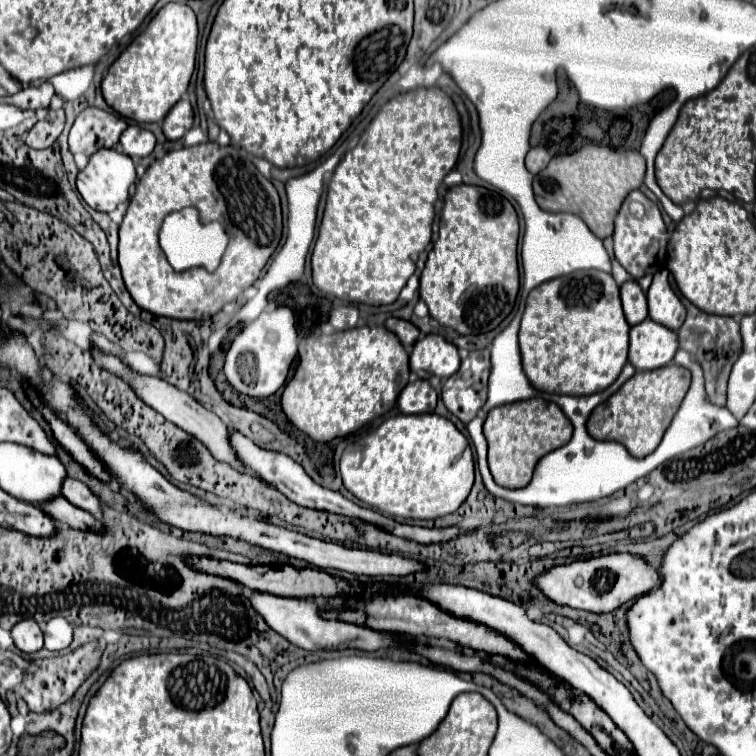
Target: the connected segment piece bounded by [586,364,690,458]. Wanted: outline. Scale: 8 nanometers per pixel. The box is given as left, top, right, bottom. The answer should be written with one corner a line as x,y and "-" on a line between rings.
668,364
650,372
636,372
622,388
612,394
590,414
588,418
588,434
596,440
616,440
628,448
628,452
636,458
644,458
650,454
662,440
664,430
670,426
682,398
690,388
690,372
682,366

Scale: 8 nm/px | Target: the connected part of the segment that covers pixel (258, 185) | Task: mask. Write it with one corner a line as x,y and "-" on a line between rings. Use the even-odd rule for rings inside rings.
204,142
184,146
154,160
146,174
138,180
136,192
130,198
126,216
120,224
118,262
126,290
132,300
154,316
176,320
208,320
224,304
236,300
252,286
282,236
282,210
276,188
264,178
250,158
238,146
220,146
-
270,204
270,222
268,220
-
192,206
200,214
200,222
220,222
228,236
228,248
222,264
210,274
205,268
174,272
164,260
158,244
162,220
174,212

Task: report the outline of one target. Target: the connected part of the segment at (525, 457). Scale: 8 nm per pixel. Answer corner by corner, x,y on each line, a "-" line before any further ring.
530,398
492,408
484,420
484,436
488,440
488,466
494,482
504,488
522,488
530,482
536,462
570,440
572,424
554,402

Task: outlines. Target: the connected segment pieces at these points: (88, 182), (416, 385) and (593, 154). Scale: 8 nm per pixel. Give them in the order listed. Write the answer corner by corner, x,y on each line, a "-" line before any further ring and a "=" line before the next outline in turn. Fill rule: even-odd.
102,148
94,152
88,160
88,166
78,172
76,188
90,208
98,212
112,212
118,204
128,200
128,188
134,184
134,180
136,180
136,170
130,156
114,148
=
414,380
410,382
398,398
398,408
402,414
424,414
434,412
436,408
436,390
430,386
428,380
=
586,144
572,154
554,156
550,164
534,176
534,196
542,210
576,214
598,238
606,238
614,232
614,216
620,204
628,192
640,188
644,172
646,164
640,152

